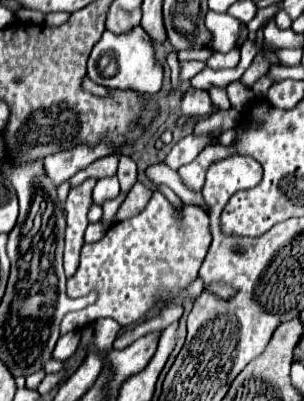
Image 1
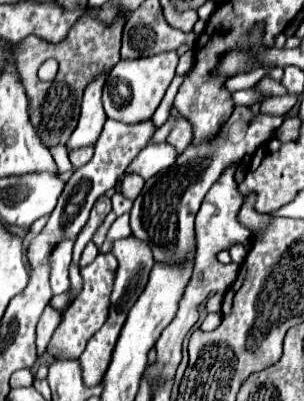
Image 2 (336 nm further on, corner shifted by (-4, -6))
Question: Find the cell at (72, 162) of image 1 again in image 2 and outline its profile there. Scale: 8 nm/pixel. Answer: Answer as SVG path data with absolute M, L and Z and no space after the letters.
M108 71L100 73L88 87L84 89L84 99L82 99L82 111L78 119L78 127L72 133L68 141L68 149L72 147L82 147L82 145L94 145L96 139L100 137L102 125L106 121L104 109L102 109L102 87L106 83Z

